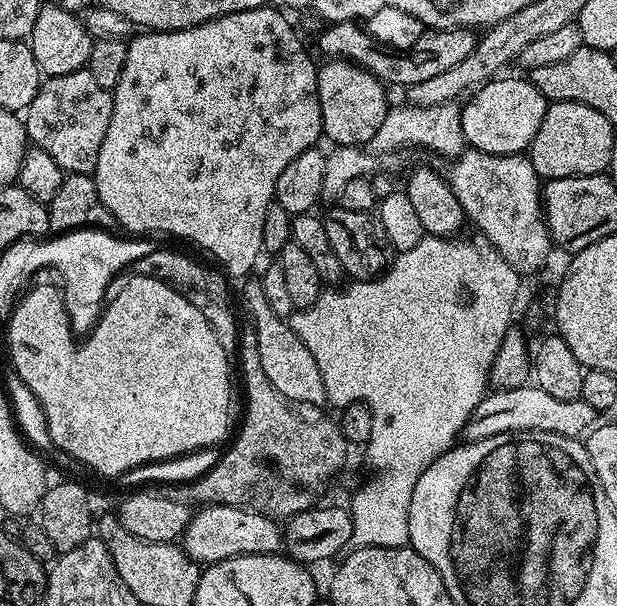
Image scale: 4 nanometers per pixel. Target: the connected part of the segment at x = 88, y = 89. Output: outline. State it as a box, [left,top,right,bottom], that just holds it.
[22,67,111,175]

